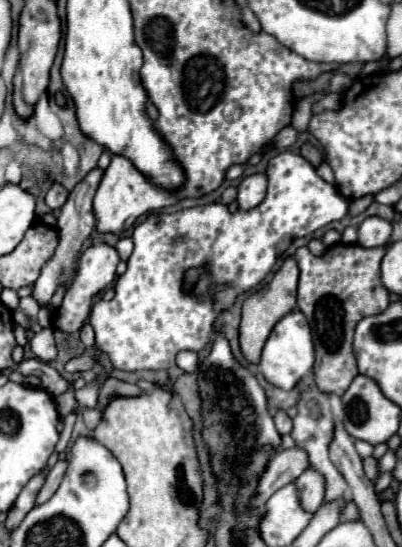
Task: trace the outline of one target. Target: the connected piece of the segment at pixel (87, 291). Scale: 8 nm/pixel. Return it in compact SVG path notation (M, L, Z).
M93 243L91 247L87 247L81 257L79 257L79 265L77 265L77 275L71 283L71 287L67 289L65 293L65 299L59 307L59 313L53 311L51 315L51 325L57 327L59 331L65 331L65 333L75 333L83 327L85 319L89 317L89 311L91 311L91 301L93 297L103 291L107 285L111 285L115 281L115 267L119 263L119 255L115 251L115 247L107 245L107 243Z

